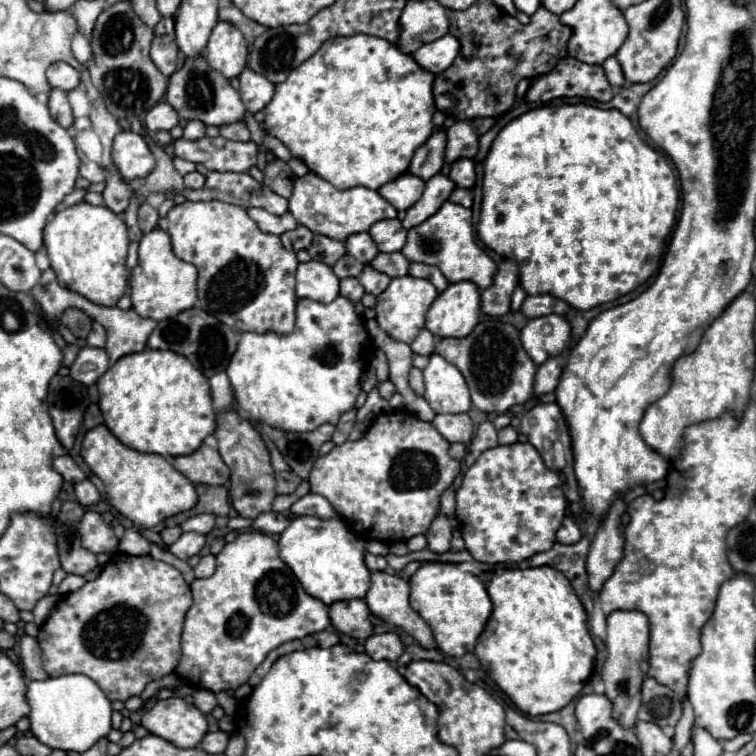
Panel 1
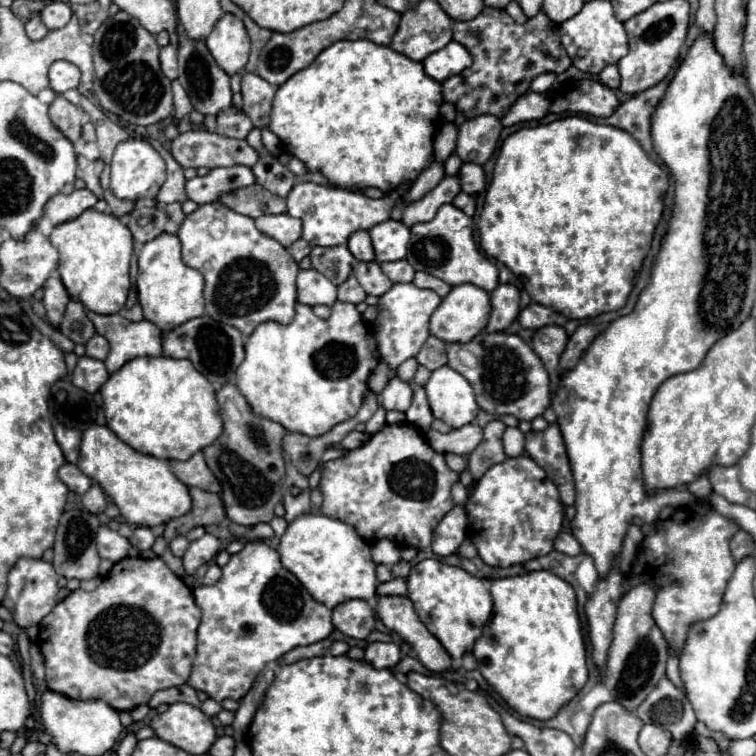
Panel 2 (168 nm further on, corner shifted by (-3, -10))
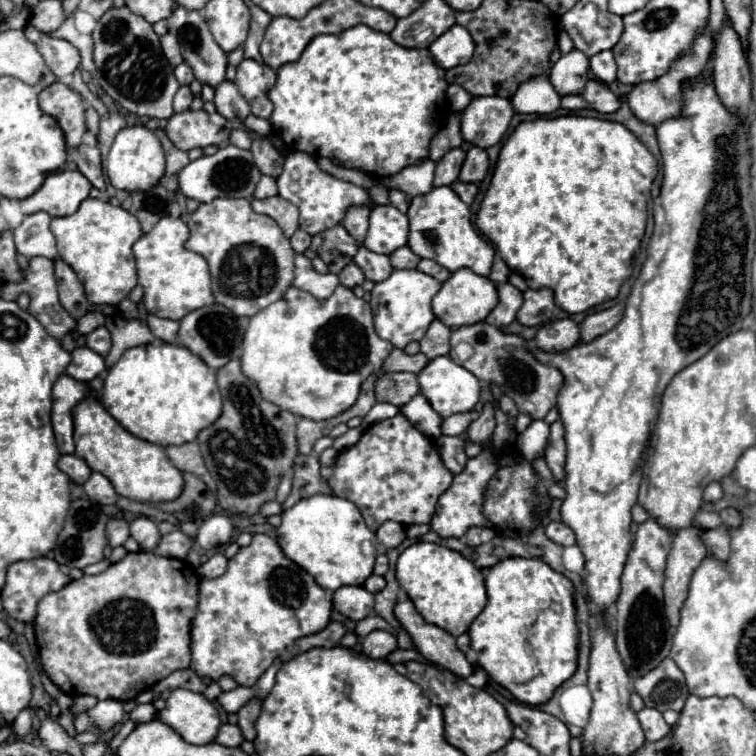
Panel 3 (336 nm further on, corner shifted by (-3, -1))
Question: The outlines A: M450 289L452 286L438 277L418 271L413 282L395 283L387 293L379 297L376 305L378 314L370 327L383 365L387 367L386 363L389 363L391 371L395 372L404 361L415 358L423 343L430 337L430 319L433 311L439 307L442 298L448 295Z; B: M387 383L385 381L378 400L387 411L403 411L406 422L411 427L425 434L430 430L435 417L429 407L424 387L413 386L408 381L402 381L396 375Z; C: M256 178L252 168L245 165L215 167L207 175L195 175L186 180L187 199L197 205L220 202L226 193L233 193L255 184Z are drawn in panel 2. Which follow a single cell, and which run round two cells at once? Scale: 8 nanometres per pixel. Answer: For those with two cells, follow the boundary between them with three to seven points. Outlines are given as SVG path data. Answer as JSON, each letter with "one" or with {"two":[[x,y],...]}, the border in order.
{"A":{"two":[[412,283],[416,286],[434,290],[441,298]]},"B":{"two":[[414,386],[410,405],[404,412]]},"C":"one"}

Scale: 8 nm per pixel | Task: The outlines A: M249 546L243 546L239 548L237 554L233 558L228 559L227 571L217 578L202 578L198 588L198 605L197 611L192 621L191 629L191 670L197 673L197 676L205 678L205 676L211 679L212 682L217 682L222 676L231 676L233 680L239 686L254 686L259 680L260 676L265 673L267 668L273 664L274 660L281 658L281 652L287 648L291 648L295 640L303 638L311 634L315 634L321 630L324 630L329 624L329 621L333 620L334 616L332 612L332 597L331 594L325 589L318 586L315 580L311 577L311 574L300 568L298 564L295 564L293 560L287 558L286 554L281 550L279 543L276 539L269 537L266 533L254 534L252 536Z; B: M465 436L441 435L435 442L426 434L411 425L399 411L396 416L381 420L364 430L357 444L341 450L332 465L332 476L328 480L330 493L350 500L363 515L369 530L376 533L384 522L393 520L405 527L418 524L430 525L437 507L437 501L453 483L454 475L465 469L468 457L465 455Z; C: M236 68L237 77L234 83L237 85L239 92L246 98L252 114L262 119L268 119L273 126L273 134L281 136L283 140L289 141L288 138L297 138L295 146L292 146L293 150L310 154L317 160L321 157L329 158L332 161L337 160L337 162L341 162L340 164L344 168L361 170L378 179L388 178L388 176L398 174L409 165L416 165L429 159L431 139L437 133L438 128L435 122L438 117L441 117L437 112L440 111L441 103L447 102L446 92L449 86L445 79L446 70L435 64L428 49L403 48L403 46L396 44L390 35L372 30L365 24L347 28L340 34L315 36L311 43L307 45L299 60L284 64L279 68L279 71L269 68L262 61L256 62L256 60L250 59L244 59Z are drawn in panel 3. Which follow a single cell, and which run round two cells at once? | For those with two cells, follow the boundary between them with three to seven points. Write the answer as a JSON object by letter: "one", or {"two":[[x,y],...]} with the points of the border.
{"A":"one","B":{"two":[[435,442],[434,444],[442,463],[453,475]]},"C":{"two":[[277,71],[275,82],[268,90],[268,99],[273,107],[268,119]]}}

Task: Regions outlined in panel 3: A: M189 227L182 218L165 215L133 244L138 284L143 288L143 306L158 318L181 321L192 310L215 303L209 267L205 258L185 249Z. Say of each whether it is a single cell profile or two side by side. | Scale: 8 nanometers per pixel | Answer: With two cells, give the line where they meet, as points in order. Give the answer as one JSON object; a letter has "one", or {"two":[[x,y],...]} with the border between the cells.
{"A":"one"}

